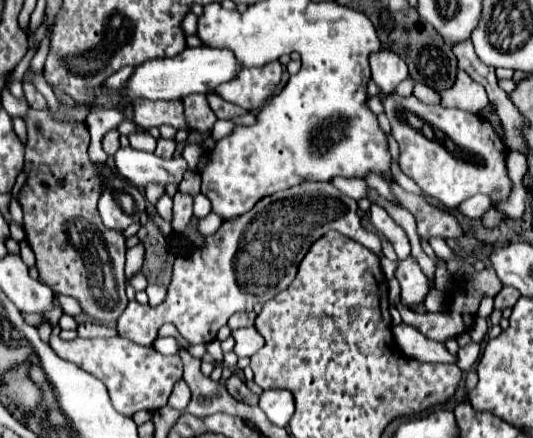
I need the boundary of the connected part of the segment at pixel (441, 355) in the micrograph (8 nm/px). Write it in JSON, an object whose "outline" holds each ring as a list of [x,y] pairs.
{"outline":[[[403,323],[395,325],[393,335],[395,343],[399,343],[399,349],[405,355],[411,355],[411,359],[429,361],[429,363],[455,363],[455,355],[451,355],[443,343],[427,339],[415,327]]]}

